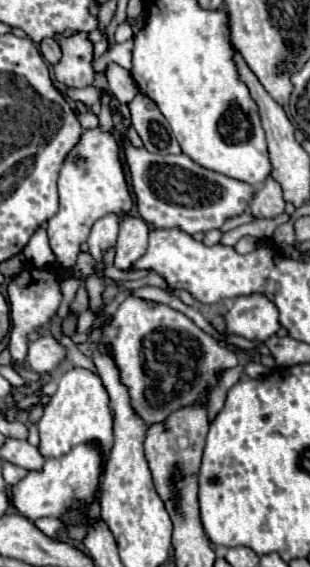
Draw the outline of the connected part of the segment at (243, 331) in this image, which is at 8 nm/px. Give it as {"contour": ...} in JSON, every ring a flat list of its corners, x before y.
{"contour":[[250,295,250,297,238,297,230,305,230,309,224,315,226,321,226,333,244,337,248,341,260,341,264,343,268,337,277,332,279,337,288,332,278,323,278,309,272,301,264,295]]}

